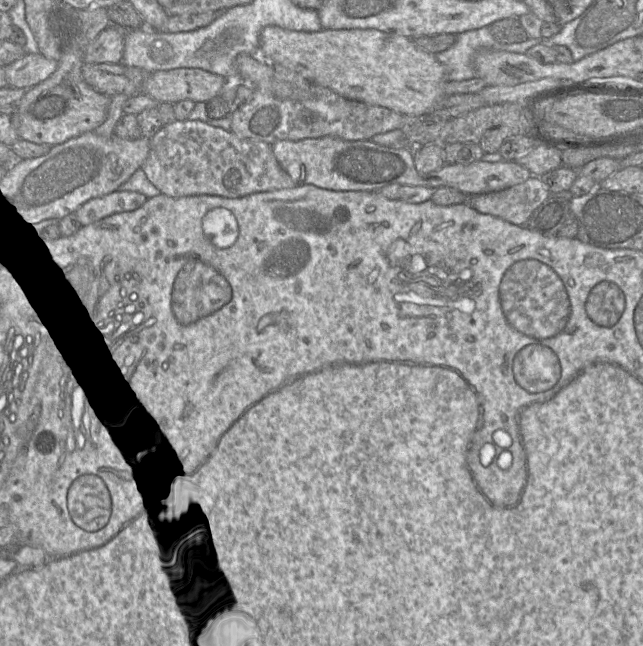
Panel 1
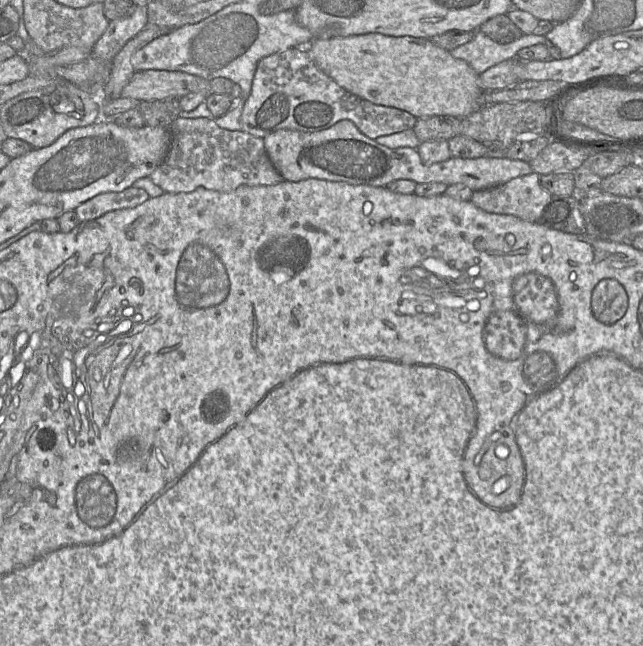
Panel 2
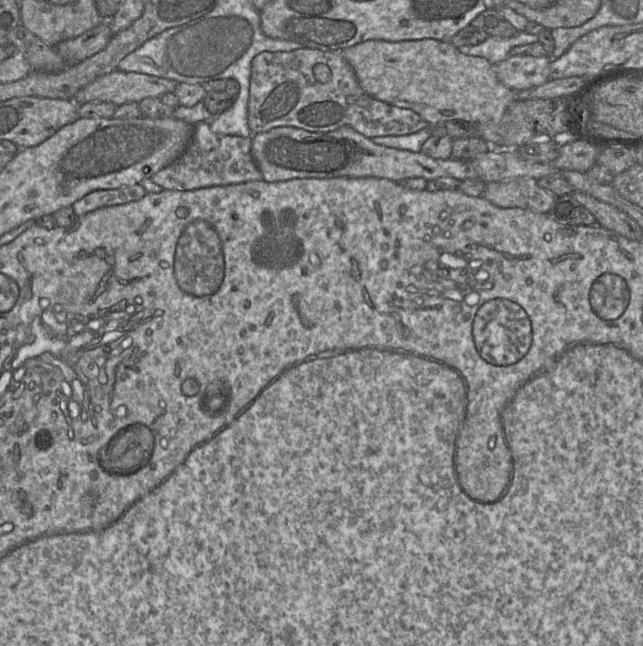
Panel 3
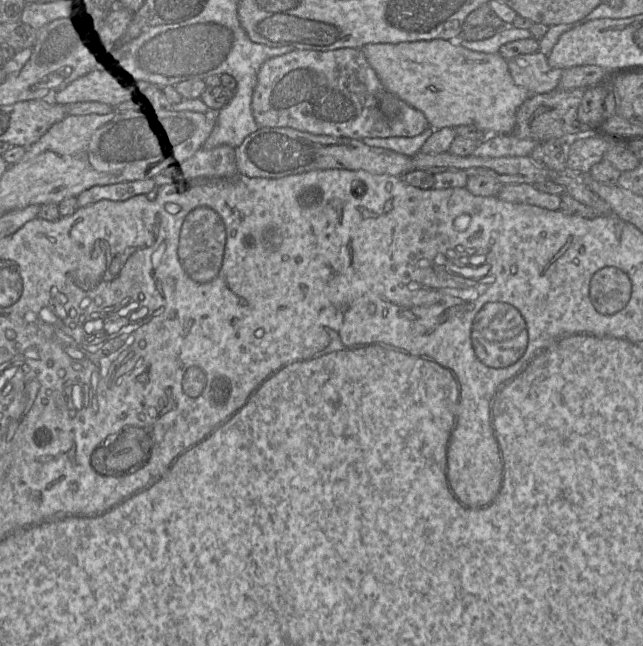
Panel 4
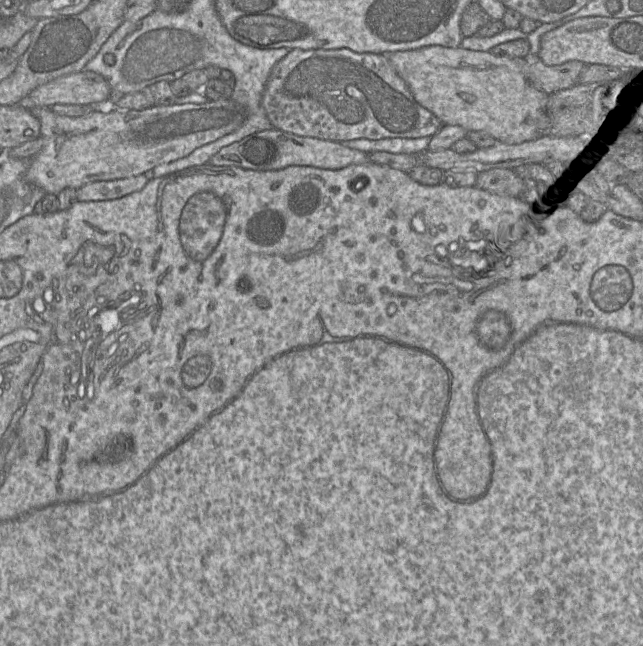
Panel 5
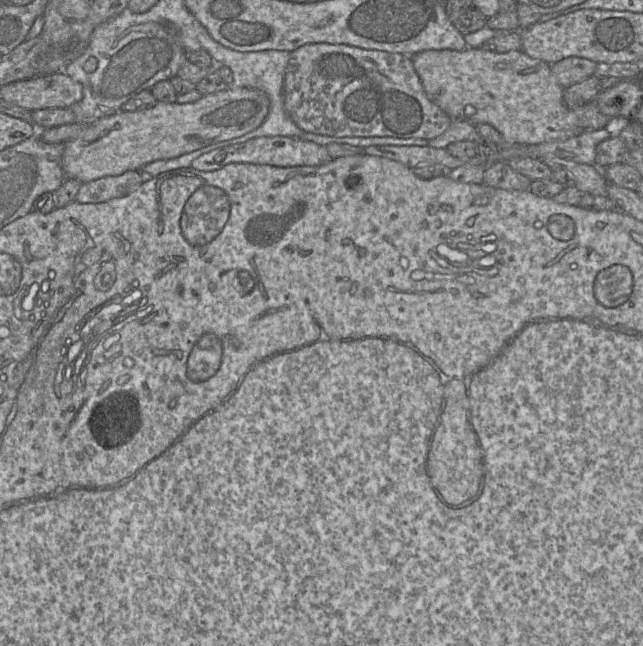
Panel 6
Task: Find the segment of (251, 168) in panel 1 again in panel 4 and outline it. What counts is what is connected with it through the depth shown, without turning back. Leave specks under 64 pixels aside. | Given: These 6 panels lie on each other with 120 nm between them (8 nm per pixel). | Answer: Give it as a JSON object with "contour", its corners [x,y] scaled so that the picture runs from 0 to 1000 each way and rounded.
{"contour":[[[353,224],[311,229],[299,241],[257,260],[250,269],[261,279],[295,276],[347,276],[370,268],[365,229]]]}

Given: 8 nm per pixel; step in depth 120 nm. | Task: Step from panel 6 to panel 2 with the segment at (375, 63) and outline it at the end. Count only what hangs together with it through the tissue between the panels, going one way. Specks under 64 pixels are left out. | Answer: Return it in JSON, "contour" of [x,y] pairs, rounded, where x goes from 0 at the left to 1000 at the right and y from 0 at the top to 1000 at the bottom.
{"contour":[[[449,74],[414,87],[401,96],[390,141],[376,166],[373,180],[375,203],[409,215],[431,201],[499,203],[529,186],[544,186],[563,207],[577,215],[585,215],[591,211],[641,200],[649,183],[630,170],[582,161],[541,142],[493,104],[476,74]]]}

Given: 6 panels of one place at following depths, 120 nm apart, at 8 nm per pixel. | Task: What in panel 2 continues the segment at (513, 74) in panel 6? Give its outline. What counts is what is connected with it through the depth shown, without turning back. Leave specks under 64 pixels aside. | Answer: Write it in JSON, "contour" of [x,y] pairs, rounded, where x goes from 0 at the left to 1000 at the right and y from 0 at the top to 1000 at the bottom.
{"contour":[[[571,51],[485,60],[476,77],[493,104],[541,142],[582,161],[630,170],[649,184],[691,178],[720,183],[751,166],[753,139],[745,130],[745,115],[725,94],[705,88],[669,60]]]}

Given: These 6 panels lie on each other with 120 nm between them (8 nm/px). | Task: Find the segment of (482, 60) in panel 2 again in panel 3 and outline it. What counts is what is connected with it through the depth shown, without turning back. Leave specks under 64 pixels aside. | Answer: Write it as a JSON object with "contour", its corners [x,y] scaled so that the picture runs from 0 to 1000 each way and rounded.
{"contour":[[[804,50],[802,54],[792,59],[760,56],[747,68],[720,70],[712,76],[725,85],[753,88],[770,102],[793,87],[793,77],[798,73],[834,65],[837,65],[837,54]]]}

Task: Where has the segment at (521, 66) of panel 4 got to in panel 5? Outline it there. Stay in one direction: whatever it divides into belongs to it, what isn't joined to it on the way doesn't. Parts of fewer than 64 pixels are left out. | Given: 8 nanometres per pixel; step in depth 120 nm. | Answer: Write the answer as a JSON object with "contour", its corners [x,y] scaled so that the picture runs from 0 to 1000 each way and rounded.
{"contour":[[[837,85],[816,88],[816,118],[834,136],[855,147],[899,128],[899,119],[910,104],[904,94],[883,94],[872,101],[851,102]]]}

